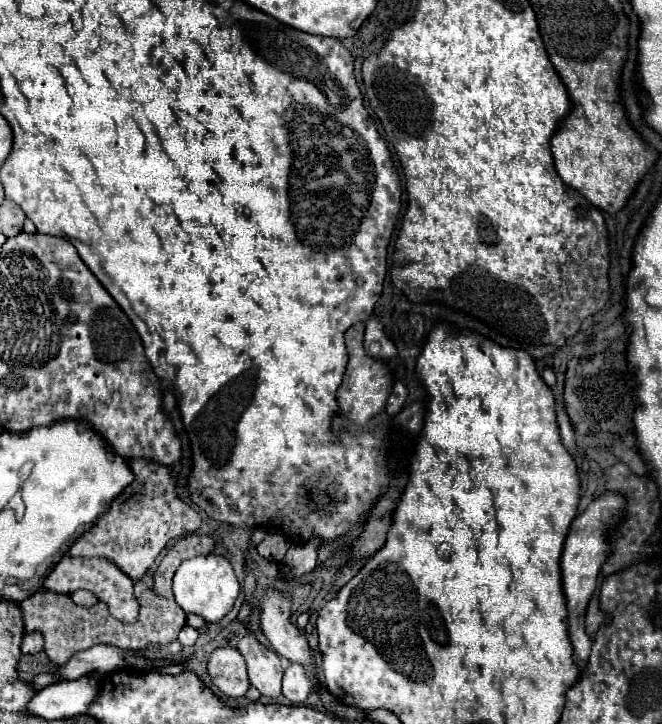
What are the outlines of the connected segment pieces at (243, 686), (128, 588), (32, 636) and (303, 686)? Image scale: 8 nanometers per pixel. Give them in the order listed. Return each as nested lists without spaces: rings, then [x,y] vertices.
[[[218,648],[208,660],[212,682],[230,698],[242,698],[250,688],[244,658],[236,648]]]
[[[70,556],[62,558],[46,576],[44,588],[52,592],[60,592],[60,594],[72,594],[76,590],[90,590],[92,594],[98,596],[100,602],[108,604],[108,612],[116,616],[116,620],[132,622],[136,620],[140,612],[138,600],[132,590],[132,580],[124,572],[120,572],[112,562],[102,560],[102,558],[70,558]]]
[[[28,632],[28,634],[24,634],[24,640],[22,640],[22,652],[24,654],[42,652],[42,646],[44,646],[44,636],[40,632]]]
[[[292,662],[282,678],[282,694],[292,702],[292,704],[302,704],[308,694],[316,688],[314,676],[308,674],[308,670],[302,664]]]

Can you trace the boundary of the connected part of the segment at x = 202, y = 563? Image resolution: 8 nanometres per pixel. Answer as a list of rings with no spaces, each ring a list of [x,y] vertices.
[[[206,554],[206,556],[196,556],[192,560],[184,560],[174,574],[174,598],[178,606],[184,612],[204,616],[206,622],[216,622],[222,616],[226,616],[234,606],[238,590],[240,584],[230,560],[218,554]]]

